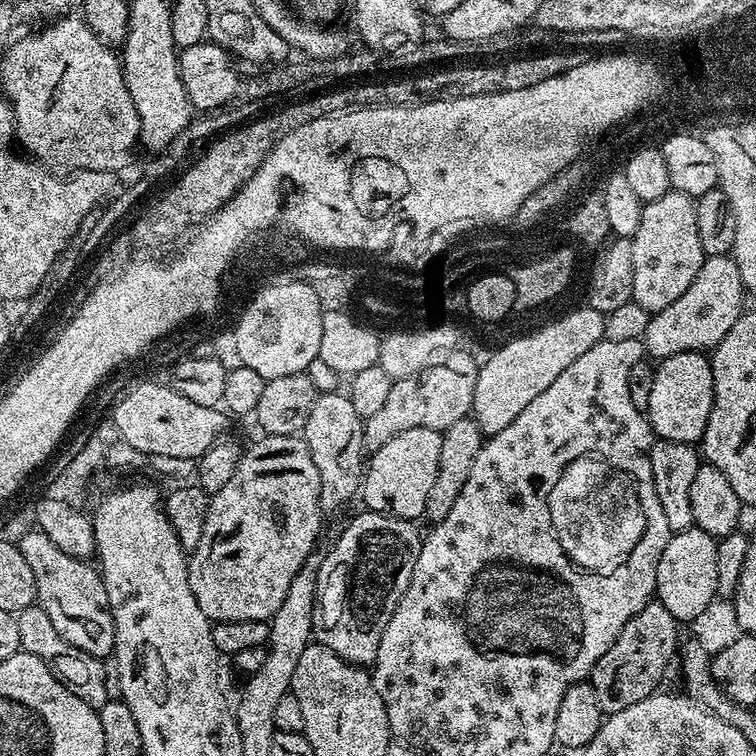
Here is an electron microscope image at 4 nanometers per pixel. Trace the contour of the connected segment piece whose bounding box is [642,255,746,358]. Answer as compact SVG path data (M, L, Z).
M731 255L707 257L694 282L690 282L690 290L686 290L682 298L670 302L666 310L651 313L642 337L645 353L649 357L656 356L655 358L683 352L707 353L716 348L718 342L726 338L726 330L730 330L730 326L738 322L745 307L744 300L746 301L744 283Z

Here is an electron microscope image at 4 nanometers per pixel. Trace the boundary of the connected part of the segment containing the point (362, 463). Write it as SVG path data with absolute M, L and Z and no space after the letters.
M343 391L324 392L317 395L314 406L310 406L310 418L302 439L314 458L320 483L321 513L340 512L352 499L357 499L366 471L366 449L364 447L364 420L354 410L354 402Z

